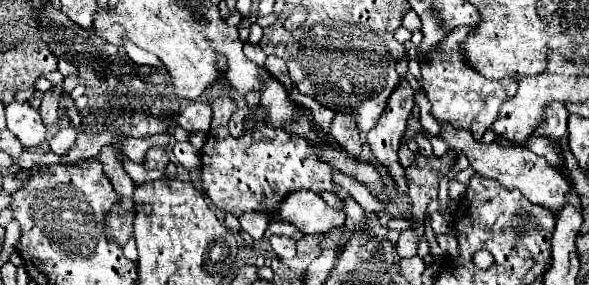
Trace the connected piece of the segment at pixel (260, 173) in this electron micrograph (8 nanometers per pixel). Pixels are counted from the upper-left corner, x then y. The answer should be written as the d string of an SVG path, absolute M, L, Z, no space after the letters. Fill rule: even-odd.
M223 94L217 96L211 106L213 120L207 142L201 148L201 188L221 212L229 212L237 218L245 212L273 214L281 208L287 194L297 190L311 190L315 194L339 192L333 184L333 168L319 158L319 146L311 146L307 138L293 134L285 126L271 126L267 122L267 112L261 108L253 114L255 126L245 128L239 138L233 138L227 124L237 110L237 102Z

